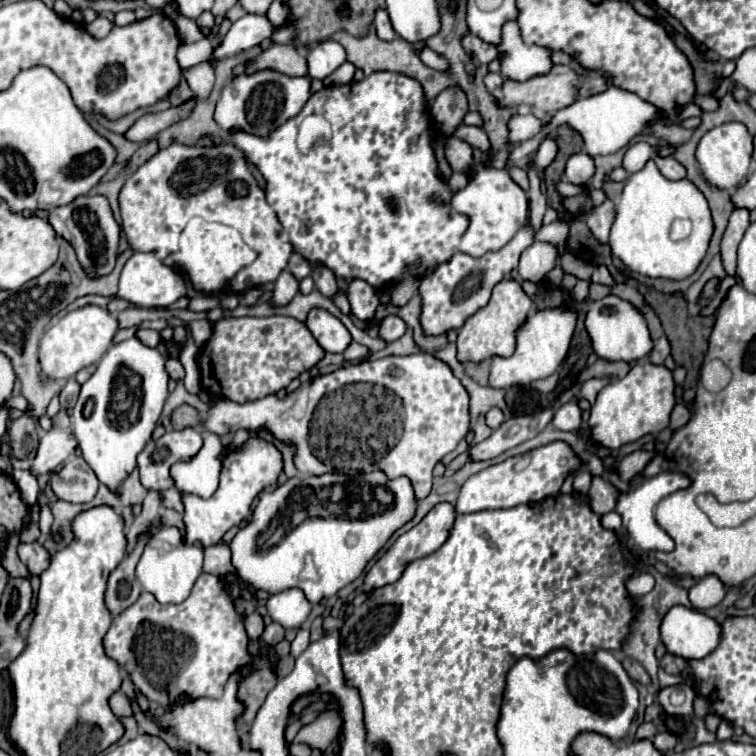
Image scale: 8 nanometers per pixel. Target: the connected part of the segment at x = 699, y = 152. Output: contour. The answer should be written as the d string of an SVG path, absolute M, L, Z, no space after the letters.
M728 122L706 132L696 148L696 160L702 176L710 186L720 190L734 190L750 172L753 154L753 137L748 128L740 122Z

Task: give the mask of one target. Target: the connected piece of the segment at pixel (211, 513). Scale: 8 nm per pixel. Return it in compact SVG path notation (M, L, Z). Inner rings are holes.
M252 438L248 440L240 450L226 448L222 458L222 474L220 474L220 486L216 494L208 500L202 500L200 496L182 496L184 500L184 524L186 524L186 542L194 544L200 542L204 548L214 546L220 542L220 538L226 534L228 528L240 524L252 510L254 500L258 494L276 484L276 478L282 470L282 454L274 448L274 444Z

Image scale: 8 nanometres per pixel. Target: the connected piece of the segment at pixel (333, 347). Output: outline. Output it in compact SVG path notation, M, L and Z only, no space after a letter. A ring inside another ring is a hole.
M312 308L308 312L306 326L326 352L344 352L352 340L346 326L322 308Z

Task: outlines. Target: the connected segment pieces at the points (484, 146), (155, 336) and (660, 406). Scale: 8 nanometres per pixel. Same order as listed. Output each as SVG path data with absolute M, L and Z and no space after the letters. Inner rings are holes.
M460 124L456 130L454 130L454 136L462 138L464 142L472 144L474 148L480 148L480 150L488 150L488 136L478 128L478 126L466 126L466 124Z
M138 330L138 332L136 332L136 338L138 338L142 344L150 346L150 348L154 348L154 346L160 342L160 334L158 334L156 330Z
M638 360L632 370L618 382L604 386L590 410L590 434L592 440L604 448L616 450L624 444L636 442L646 434L658 434L670 422L670 412L676 404L672 372L664 366L654 366L650 360Z

